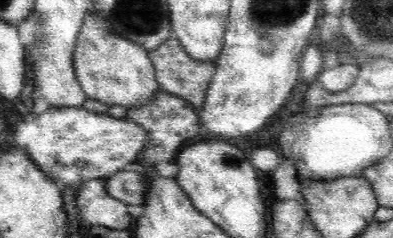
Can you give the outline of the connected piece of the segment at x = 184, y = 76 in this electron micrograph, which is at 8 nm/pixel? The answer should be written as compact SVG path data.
M177 37L169 38L159 48L149 51L149 57L151 57L156 70L156 81L159 89L167 90L172 94L187 99L196 108L202 106L205 93L208 92L208 86L211 84L213 75L216 72L215 61L207 62L206 60L193 58L181 46Z

